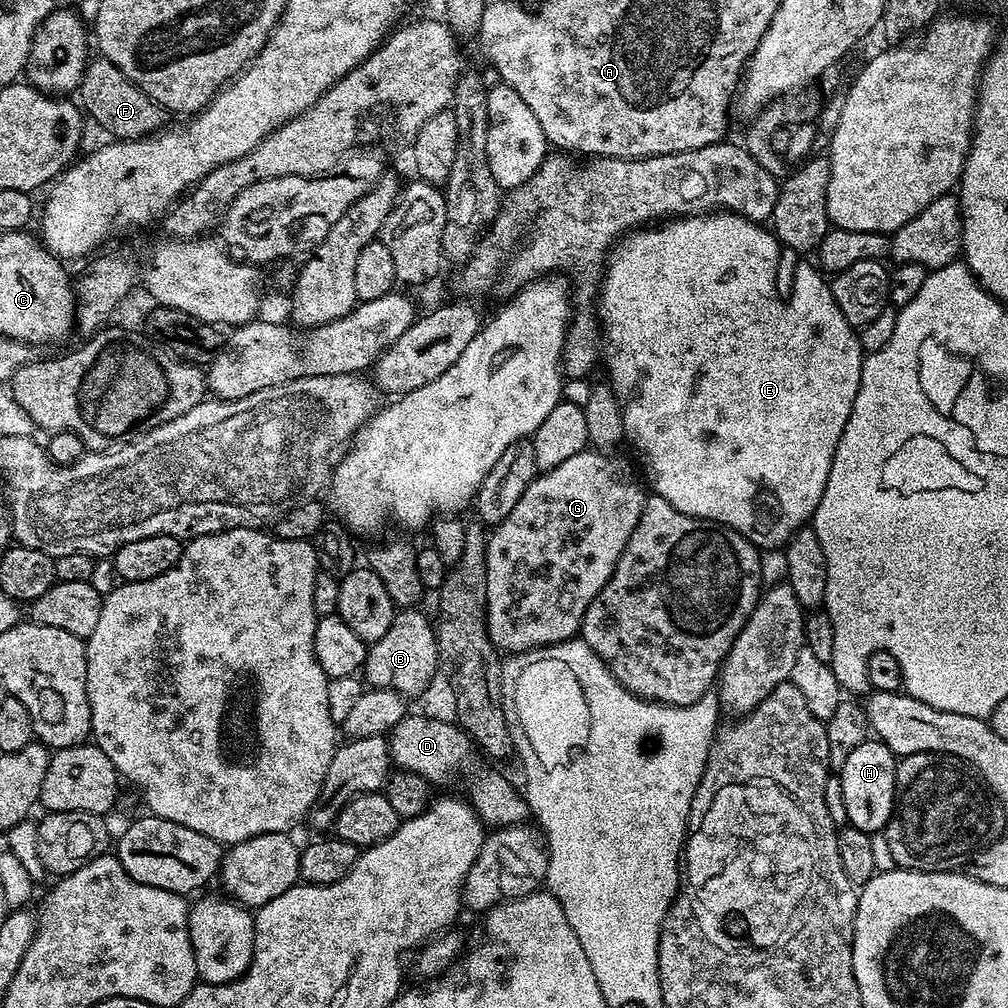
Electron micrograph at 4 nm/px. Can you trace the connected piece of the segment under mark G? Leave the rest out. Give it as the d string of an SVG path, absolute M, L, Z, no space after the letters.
M585 450L574 454L574 458L566 458L566 462L562 462L558 466L541 471L536 479L530 482L530 486L526 486L526 494L522 494L522 498L518 498L518 506L514 506L514 510L510 510L510 514L506 514L506 518L501 524L497 524L491 529L484 550L488 636L492 640L492 645L501 653L528 652L532 648L548 648L551 644L573 639L580 631L580 623L590 602L594 602L594 598L614 574L618 558L622 554L622 550L626 550L626 542L630 542L630 534L634 534L634 526L638 526L638 518L644 509L646 492L640 489L641 477L634 464L634 469L632 469L630 461L612 455L616 454L608 450Z

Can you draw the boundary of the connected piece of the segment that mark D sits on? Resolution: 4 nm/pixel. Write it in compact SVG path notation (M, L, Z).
M415 714L404 716L402 722L398 722L398 726L393 728L390 733L391 763L397 769L422 774L422 778L426 778L428 783L433 786L450 783L459 774L460 767L464 767L464 784L468 787L468 793L466 793L467 799L485 825L498 829L509 828L512 824L525 823L529 819L530 813L528 801L522 795L521 789L517 785L515 788L502 773L495 772L494 769L487 768L484 764L472 764L474 745L468 733L463 728L457 726L455 723L452 724L447 724L444 720L435 720L432 716L415 716Z

